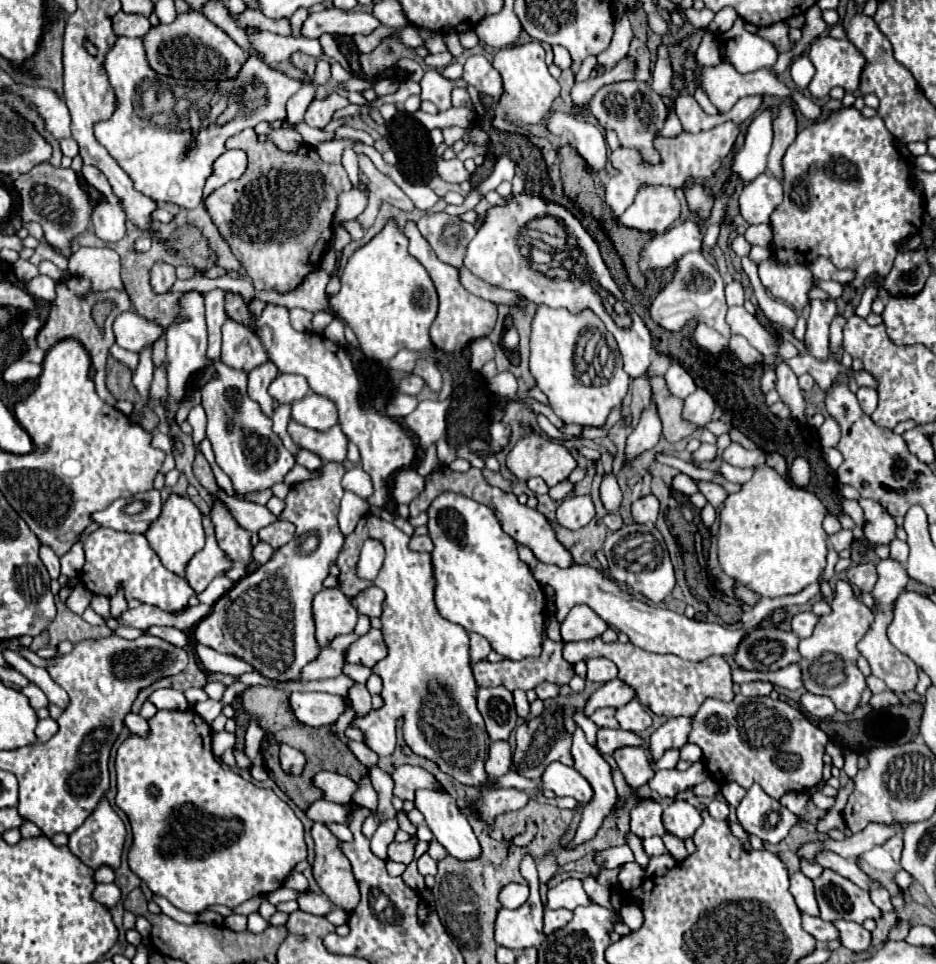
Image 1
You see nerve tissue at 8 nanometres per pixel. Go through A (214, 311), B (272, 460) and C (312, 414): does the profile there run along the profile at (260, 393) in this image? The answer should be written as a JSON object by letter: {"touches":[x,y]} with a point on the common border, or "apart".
{"A":"apart","B":{"touches":[255,400]},"C":"apart"}

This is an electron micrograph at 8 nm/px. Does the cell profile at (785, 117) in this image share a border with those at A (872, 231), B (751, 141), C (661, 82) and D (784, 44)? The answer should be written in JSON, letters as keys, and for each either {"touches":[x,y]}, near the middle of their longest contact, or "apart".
{"A":{"touches":[783,155]},"B":{"touches":[771,141]},"C":"apart","D":"apart"}

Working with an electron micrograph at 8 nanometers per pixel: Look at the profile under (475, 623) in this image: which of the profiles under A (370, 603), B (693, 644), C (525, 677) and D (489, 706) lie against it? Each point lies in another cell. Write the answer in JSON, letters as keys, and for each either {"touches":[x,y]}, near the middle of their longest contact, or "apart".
{"A":"apart","B":{"touches":[527,567]},"C":{"touches":[527,656]},"D":"apart"}

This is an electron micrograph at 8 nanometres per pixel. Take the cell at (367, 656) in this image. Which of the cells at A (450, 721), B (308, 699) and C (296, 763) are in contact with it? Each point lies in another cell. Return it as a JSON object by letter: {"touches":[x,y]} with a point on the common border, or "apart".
{"A":{"touches":[385,646]},"B":"apart","C":"apart"}

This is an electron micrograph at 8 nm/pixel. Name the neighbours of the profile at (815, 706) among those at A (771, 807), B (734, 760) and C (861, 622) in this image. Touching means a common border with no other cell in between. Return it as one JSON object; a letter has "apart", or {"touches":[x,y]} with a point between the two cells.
{"A":"apart","B":{"touches":[805,713]},"C":{"touches":[825,696]}}

